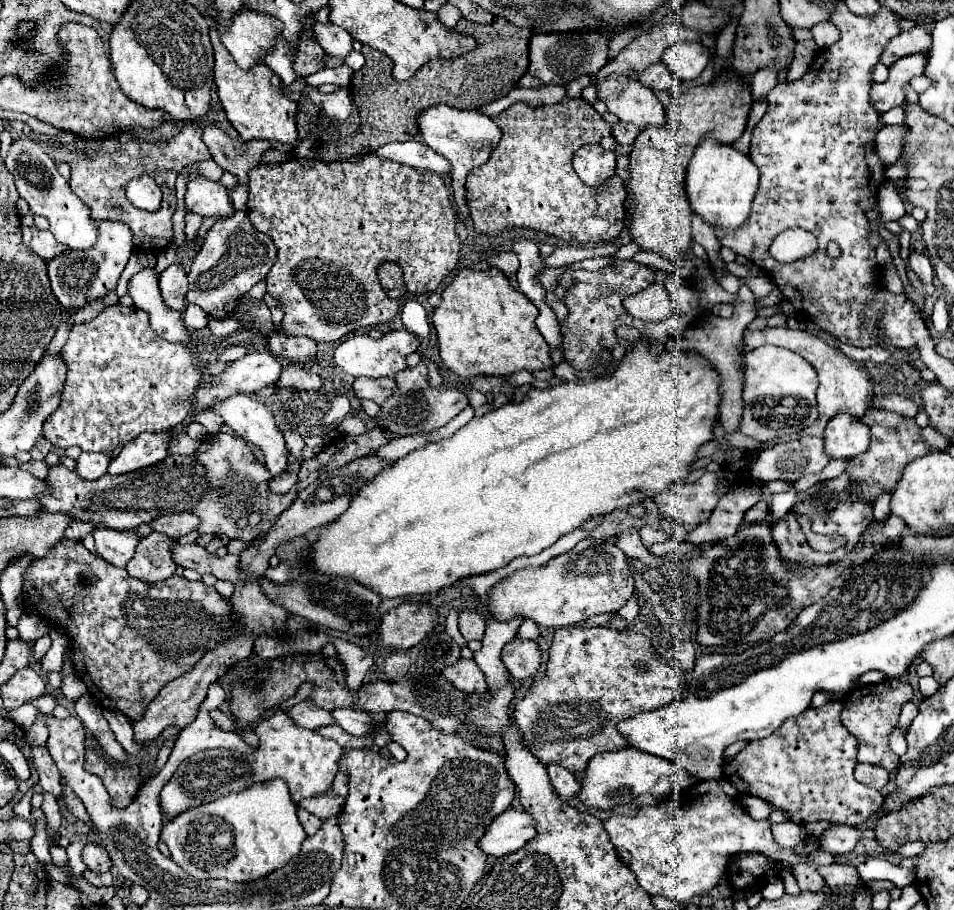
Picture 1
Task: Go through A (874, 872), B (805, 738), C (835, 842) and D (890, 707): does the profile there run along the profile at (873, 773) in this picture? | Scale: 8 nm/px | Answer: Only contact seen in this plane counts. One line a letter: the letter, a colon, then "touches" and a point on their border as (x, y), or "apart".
A: apart
B: touches (861, 782)
C: apart
D: touches (875, 765)

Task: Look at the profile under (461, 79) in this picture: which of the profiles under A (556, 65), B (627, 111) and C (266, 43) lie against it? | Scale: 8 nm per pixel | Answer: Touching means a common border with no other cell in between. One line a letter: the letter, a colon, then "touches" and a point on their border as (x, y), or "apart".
A: touches (527, 52)
B: apart
C: apart

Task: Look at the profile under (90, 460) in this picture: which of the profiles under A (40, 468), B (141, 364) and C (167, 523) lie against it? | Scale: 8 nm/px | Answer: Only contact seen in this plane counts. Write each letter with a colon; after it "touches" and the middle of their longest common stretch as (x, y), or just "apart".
A: apart
B: touches (97, 452)
C: apart

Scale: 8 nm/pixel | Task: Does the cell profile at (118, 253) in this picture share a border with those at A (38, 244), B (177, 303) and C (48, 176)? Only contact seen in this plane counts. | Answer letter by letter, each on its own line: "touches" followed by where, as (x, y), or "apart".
A: touches (57, 254)
B: apart
C: touches (90, 247)

